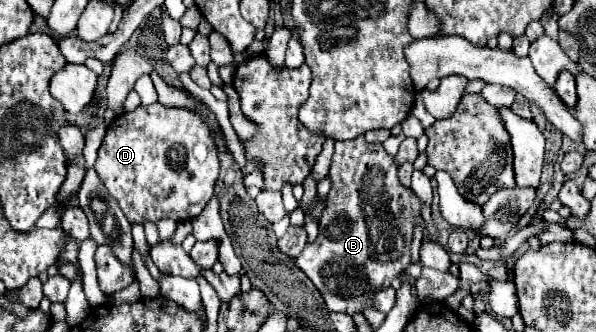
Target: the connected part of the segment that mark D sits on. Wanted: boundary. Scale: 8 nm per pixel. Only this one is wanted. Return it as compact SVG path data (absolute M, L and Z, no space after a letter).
M155 102L113 120L99 148L95 170L129 222L143 224L161 218L185 222L197 218L213 196L219 164L215 138L197 112Z

